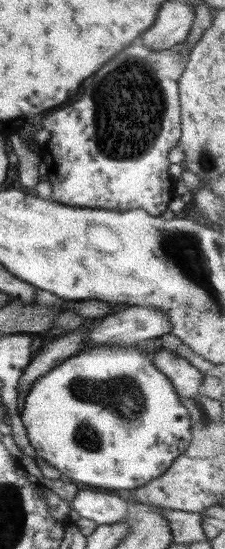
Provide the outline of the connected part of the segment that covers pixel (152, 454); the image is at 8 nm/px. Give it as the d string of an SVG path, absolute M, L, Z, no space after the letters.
M97 345L67 357L34 382L26 393L20 419L36 456L58 469L65 479L96 485L102 490L134 489L160 477L176 457L185 453L192 439L188 410L181 404L169 377L136 347Z

